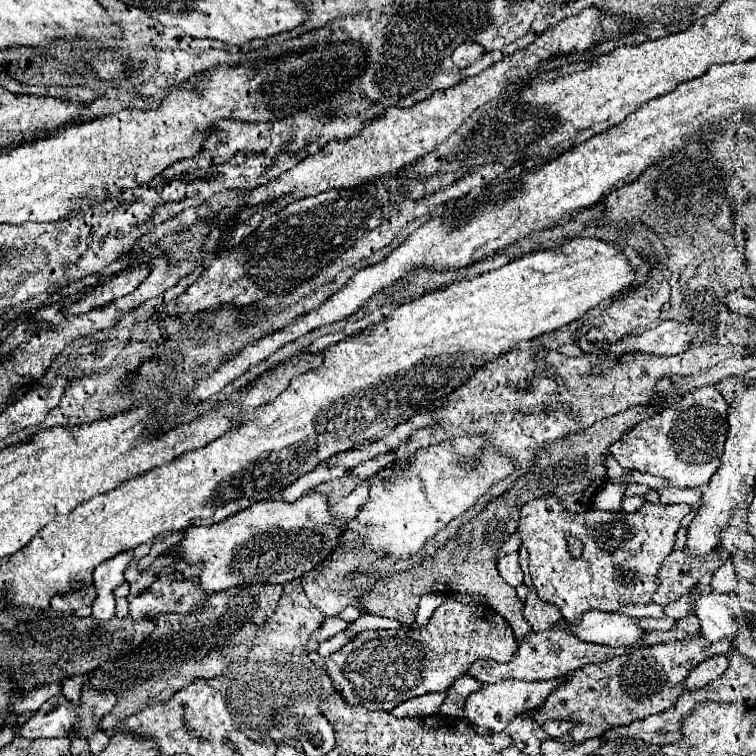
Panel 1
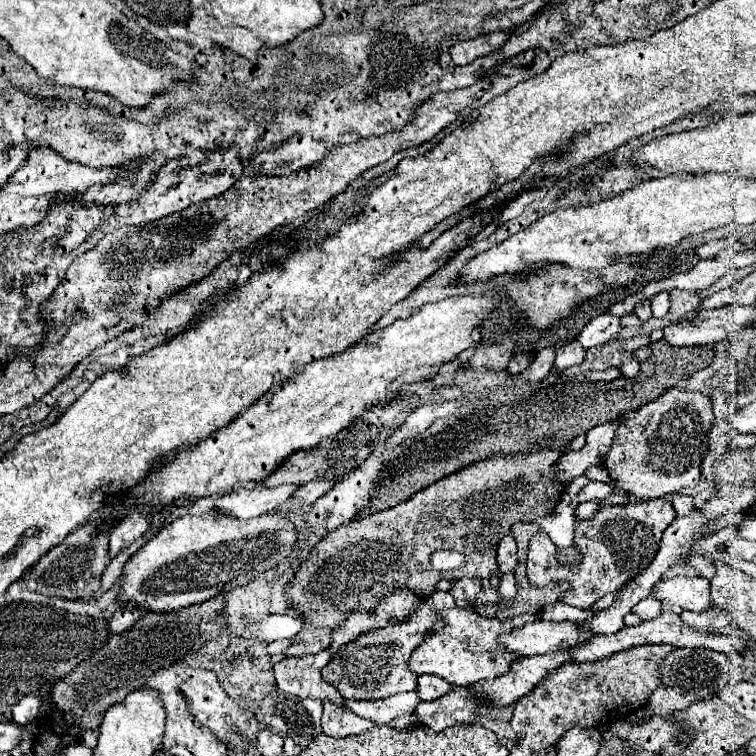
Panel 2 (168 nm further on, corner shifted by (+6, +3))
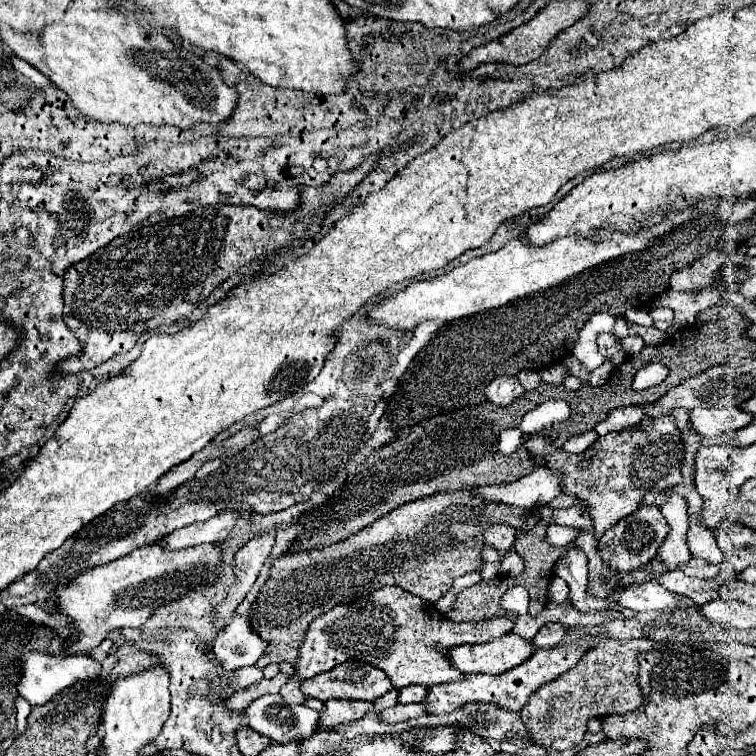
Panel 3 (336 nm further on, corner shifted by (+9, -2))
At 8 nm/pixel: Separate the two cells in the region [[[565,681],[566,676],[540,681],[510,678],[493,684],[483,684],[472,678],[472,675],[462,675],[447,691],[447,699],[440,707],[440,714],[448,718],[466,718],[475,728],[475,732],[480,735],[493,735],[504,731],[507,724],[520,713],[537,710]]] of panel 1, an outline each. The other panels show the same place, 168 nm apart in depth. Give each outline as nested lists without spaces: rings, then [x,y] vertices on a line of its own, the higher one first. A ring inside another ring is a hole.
[[[462,675],[447,691],[447,699],[440,707],[440,714],[448,716],[448,718],[462,718],[466,699],[481,690],[482,687],[484,684],[472,678],[472,675]]]
[[[566,676],[558,679],[524,681],[524,679],[507,679],[493,684],[484,684],[481,690],[476,691],[466,699],[462,718],[466,718],[480,735],[493,735],[504,731],[512,719],[541,707],[549,695],[566,681]]]

